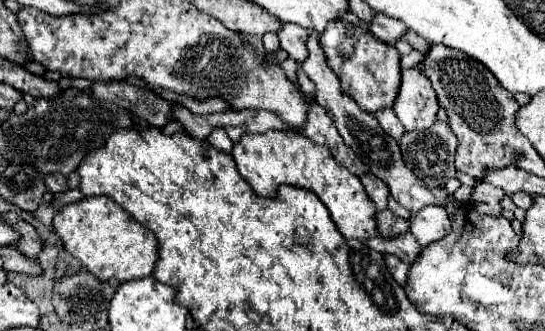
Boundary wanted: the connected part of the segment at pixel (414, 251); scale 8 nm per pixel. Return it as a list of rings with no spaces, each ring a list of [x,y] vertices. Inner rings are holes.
[[[406,233],[406,235],[400,235],[396,239],[382,239],[382,237],[374,237],[374,239],[368,239],[366,245],[374,251],[382,251],[382,253],[392,253],[396,257],[400,257],[404,263],[412,265],[414,259],[418,259],[418,255],[422,253],[422,247],[418,245],[418,241],[414,239],[414,235]]]

